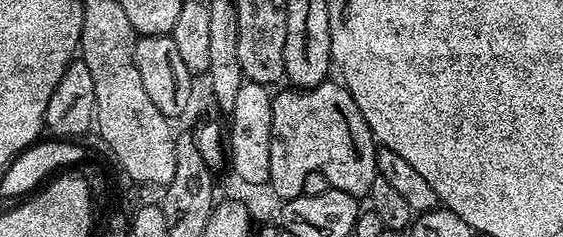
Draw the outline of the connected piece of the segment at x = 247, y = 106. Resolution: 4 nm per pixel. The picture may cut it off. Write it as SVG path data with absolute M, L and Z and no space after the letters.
M246 80L235 95L235 107L227 114L227 165L240 184L267 184L271 175L271 123L273 122L274 94L268 93L259 82Z

